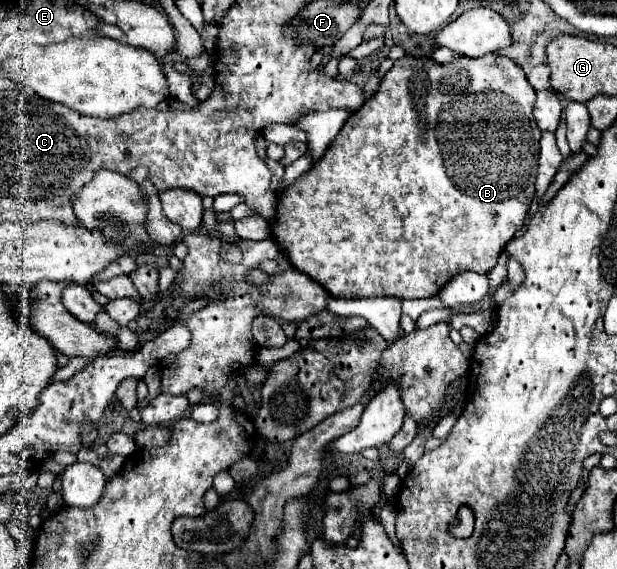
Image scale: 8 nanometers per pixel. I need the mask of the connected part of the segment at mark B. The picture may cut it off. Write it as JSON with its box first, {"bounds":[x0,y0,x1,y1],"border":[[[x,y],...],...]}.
{"bounds":[270,54,540,300],"border":[[[486,54],[486,58],[458,58],[448,66],[436,64],[432,58],[412,58],[404,56],[394,62],[392,70],[386,72],[380,90],[364,102],[358,112],[352,112],[344,128],[338,132],[334,146],[314,162],[306,174],[298,178],[294,186],[288,186],[278,198],[278,214],[270,222],[272,238],[286,250],[290,264],[318,282],[334,298],[374,298],[374,296],[394,296],[400,300],[410,298],[430,298],[440,292],[440,288],[450,282],[458,272],[470,270],[478,274],[488,274],[504,250],[504,246],[522,230],[530,202],[534,198],[534,182],[538,168],[538,142],[540,128],[532,116],[536,102],[536,92],[528,84],[520,66],[510,58],[498,54]]]}

